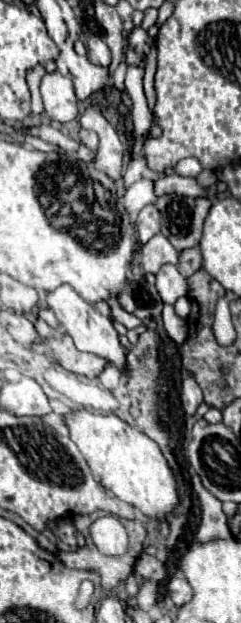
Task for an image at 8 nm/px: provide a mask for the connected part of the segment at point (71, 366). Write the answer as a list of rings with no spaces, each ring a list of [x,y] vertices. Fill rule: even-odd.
[[[36,320],[34,326],[36,326],[36,332],[40,334],[42,342],[52,350],[54,362],[60,364],[62,368],[66,368],[74,374],[88,376],[88,378],[96,378],[104,370],[106,360],[102,360],[100,356],[94,356],[94,354],[88,354],[88,352],[78,352],[74,348],[74,342],[62,328],[60,330],[52,328],[44,320]]]

